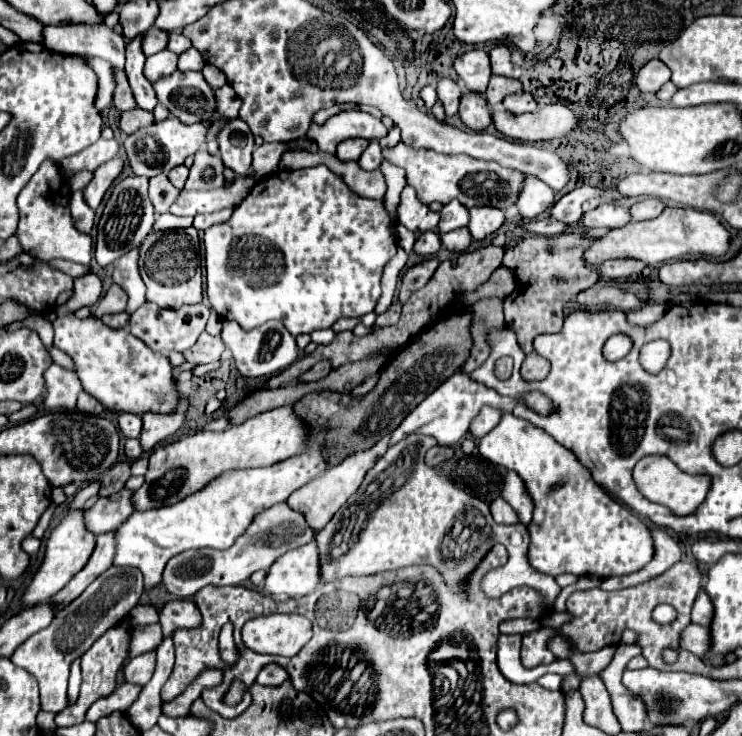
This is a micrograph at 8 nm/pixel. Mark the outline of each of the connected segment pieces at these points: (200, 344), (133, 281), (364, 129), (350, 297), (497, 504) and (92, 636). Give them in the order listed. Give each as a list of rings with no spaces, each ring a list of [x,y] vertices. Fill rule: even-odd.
[[[206,331],[198,337],[198,341],[194,343],[194,347],[190,347],[188,351],[184,351],[184,357],[188,363],[200,365],[200,363],[212,363],[218,361],[222,357],[224,351],[224,343],[220,337],[212,337]]]
[[[138,247],[130,249],[124,257],[116,261],[116,269],[112,275],[114,283],[126,289],[128,293],[128,307],[126,313],[134,313],[146,299],[144,299],[144,283],[142,277],[138,275]]]
[[[360,109],[342,111],[334,117],[330,117],[326,123],[318,125],[312,121],[310,129],[306,131],[306,139],[316,143],[320,151],[334,155],[338,143],[350,137],[364,137],[364,139],[380,139],[388,133],[388,129],[382,125],[380,119],[372,117],[370,113],[364,113]]]
[[[318,165],[318,167],[308,167],[308,169],[298,169],[298,171],[276,171],[264,179],[260,179],[248,197],[234,209],[232,217],[226,223],[212,225],[204,231],[204,245],[206,245],[206,285],[208,285],[208,299],[212,309],[224,317],[224,319],[234,319],[238,321],[244,329],[258,327],[266,321],[282,321],[286,329],[296,337],[298,333],[312,333],[314,329],[324,329],[330,327],[336,319],[340,317],[360,317],[370,311],[374,311],[374,305],[380,297],[380,277],[384,265],[396,255],[396,233],[394,233],[394,221],[390,213],[386,211],[382,201],[376,199],[366,199],[356,195],[338,175],[334,175],[328,167]]]
[[[502,497],[494,499],[490,503],[490,509],[492,509],[492,517],[498,521],[498,523],[504,523],[504,525],[512,525],[512,523],[518,523],[518,515],[516,511],[510,507],[510,503],[506,503]]]
[[[110,567],[108,571],[98,575],[78,599],[68,603],[46,629],[34,633],[12,653],[10,657],[12,663],[24,667],[38,679],[40,701],[44,711],[60,713],[70,707],[68,673],[72,659],[82,655],[106,629],[118,625],[122,621],[122,611],[130,611],[138,603],[142,591],[144,591],[142,571],[134,567]],[[58,631],[60,631],[60,641],[58,641]]]

